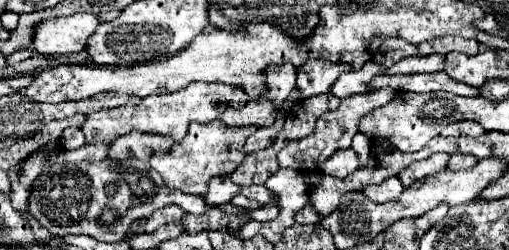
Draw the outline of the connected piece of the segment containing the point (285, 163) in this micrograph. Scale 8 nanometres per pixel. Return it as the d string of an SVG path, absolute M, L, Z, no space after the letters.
M376 89L376 91L366 91L360 95L352 95L344 101L340 101L338 109L324 113L318 121L316 121L316 131L296 143L288 143L280 153L278 153L278 163L280 167L290 167L298 173L306 173L306 171L316 171L332 153L336 153L338 149L348 149L352 143L352 137L358 132L358 121L370 113L374 107L380 107L384 103L388 103L394 97L394 91L390 89Z

